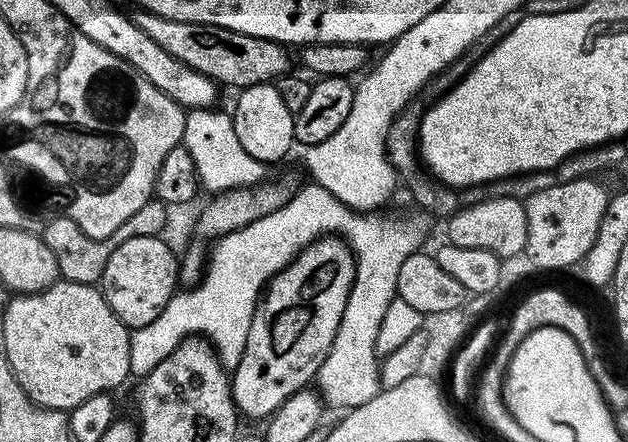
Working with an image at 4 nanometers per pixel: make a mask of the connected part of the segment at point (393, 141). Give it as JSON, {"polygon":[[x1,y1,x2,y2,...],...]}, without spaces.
{"polygon":[[442,73,436,78,432,79,423,89,418,93,411,102,406,105,404,110,397,115,395,122,388,133,388,139,385,142,385,155,388,157,389,163,396,169,398,176,402,178,410,177,409,187,414,194,413,197,417,204,427,209,428,213,441,218,441,221,448,219,455,212,461,208,455,197,453,197,453,189,446,187,445,184,440,184,433,179,432,176,422,173,418,175,421,170,421,162,419,156,419,120,425,114,428,106,432,106,439,101,441,96,449,91,451,86,451,79,448,79,448,74]]}

